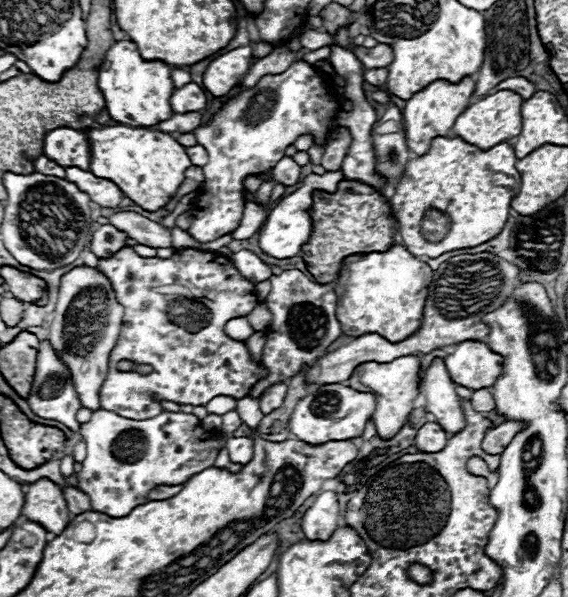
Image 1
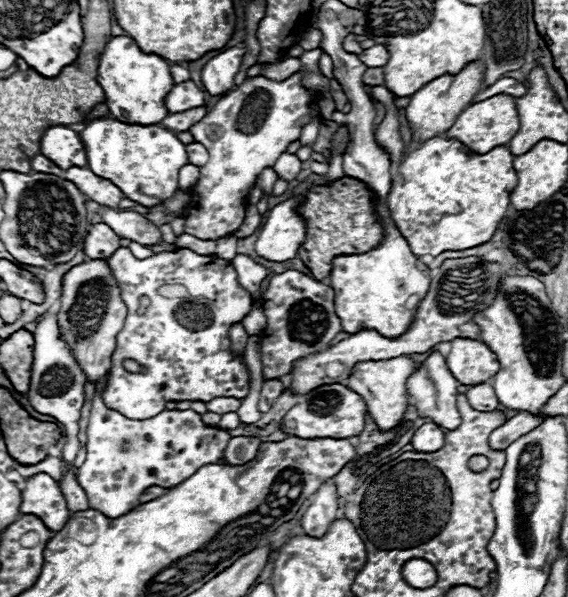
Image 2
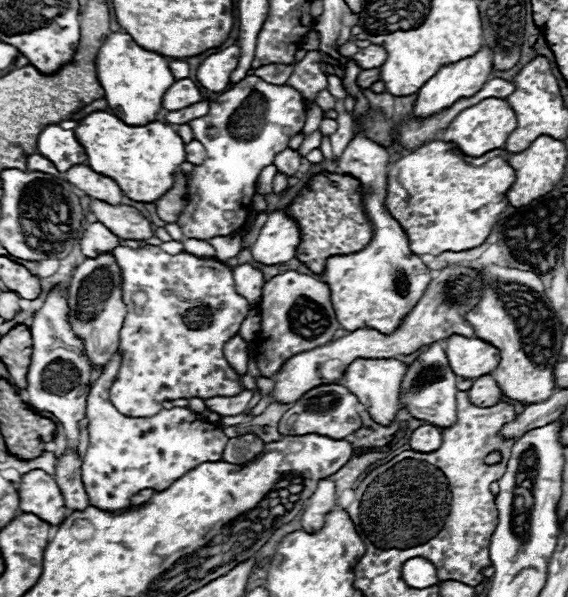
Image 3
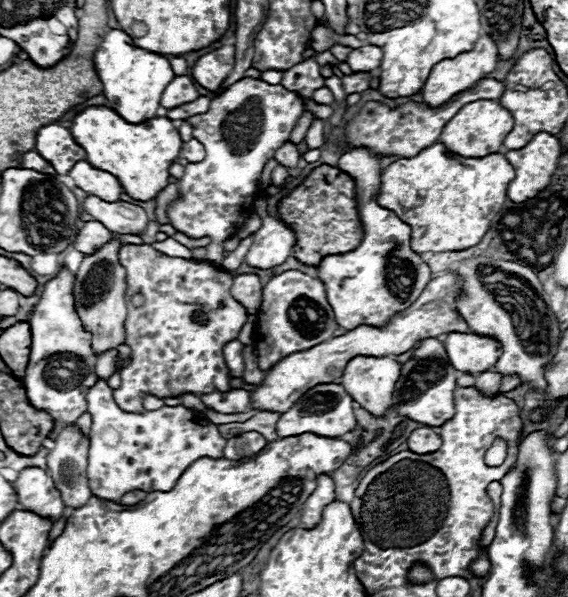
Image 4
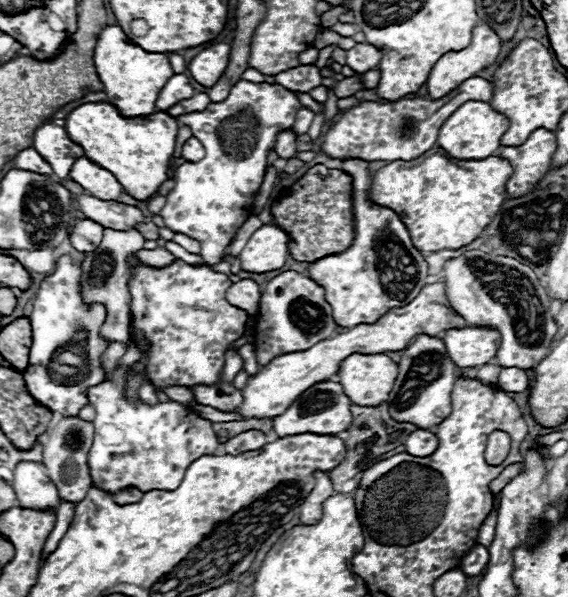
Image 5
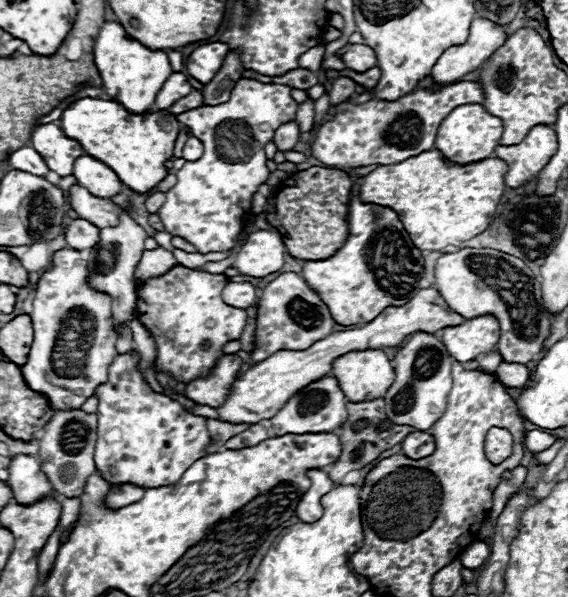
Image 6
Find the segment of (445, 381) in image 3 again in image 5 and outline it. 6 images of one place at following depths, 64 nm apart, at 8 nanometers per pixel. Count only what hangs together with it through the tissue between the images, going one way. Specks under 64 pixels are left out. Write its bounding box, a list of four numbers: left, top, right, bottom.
[388,334,456,426]

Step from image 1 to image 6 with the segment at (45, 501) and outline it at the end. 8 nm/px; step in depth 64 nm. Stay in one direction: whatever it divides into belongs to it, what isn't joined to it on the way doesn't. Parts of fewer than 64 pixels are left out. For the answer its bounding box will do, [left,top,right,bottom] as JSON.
[8,456,54,506]

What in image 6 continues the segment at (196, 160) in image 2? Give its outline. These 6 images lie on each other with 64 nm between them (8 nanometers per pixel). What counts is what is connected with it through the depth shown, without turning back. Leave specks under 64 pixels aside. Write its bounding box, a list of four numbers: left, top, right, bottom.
[184,136,202,160]

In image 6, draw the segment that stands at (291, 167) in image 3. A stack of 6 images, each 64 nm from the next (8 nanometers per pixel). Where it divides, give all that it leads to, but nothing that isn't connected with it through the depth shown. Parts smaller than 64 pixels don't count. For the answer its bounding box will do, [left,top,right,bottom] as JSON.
[274,122,298,152]

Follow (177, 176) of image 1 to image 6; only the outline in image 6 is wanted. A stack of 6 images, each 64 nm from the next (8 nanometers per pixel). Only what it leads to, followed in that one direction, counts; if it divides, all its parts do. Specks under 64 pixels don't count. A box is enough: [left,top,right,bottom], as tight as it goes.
[62,98,180,194]

